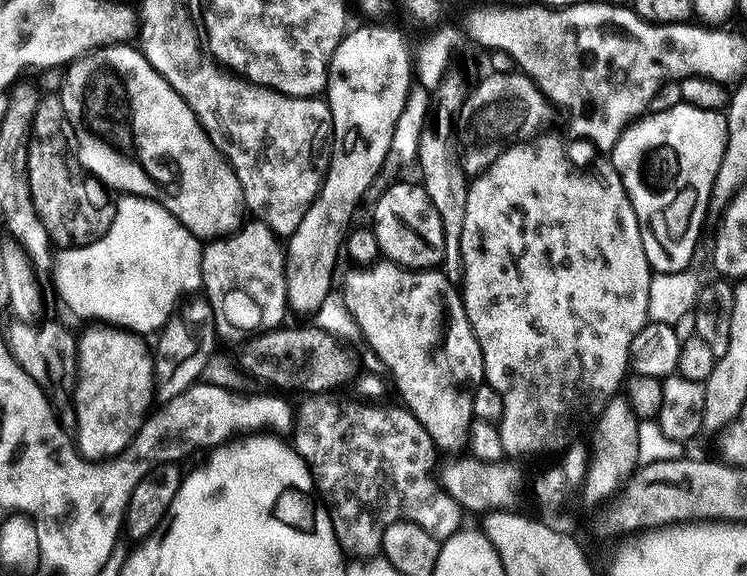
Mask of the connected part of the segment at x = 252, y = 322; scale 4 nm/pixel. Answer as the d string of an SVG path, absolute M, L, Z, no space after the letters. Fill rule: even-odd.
M259 218L249 219L235 232L209 239L203 245L200 258L203 291L216 292L210 296L213 309L228 308L214 316L216 331L223 339L225 336L228 340L243 341L244 332L259 334L285 323L284 312L289 311L286 268L286 248L281 237ZM232 308L245 308L248 312L235 312Z

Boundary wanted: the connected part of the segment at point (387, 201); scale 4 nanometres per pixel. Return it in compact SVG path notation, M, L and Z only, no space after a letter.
M392 182L388 189L381 194L380 197L376 200L376 209L372 212L371 223L374 225L374 231L376 237L378 238L378 246L382 253L383 259L391 260L394 264L400 264L404 268L415 268L417 270L432 270L437 266L443 265L444 262L444 230L442 228L442 218L438 214L438 210L434 206L432 201L431 194L424 188L423 183L416 182L416 184L396 184L400 182Z

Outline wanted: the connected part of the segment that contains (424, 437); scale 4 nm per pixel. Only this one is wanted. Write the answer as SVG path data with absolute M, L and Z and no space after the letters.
M336 394L309 395L300 408L298 404L295 409L294 427L290 433L295 452L308 464L315 491L326 509L327 519L334 526L340 549L352 558L375 557L380 552L386 526L399 520L422 526L422 530L441 542L453 536L462 527L462 509L440 483L428 477L432 463L433 468L437 463L438 449L430 434L426 434L422 422L418 422L407 407L376 408L380 406L356 400L339 400Z

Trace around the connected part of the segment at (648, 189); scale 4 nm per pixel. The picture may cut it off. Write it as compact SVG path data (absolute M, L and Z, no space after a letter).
M682 103L670 106L670 110L649 111L638 120L633 120L614 145L616 152L615 171L626 186L630 202L642 225L642 246L653 273L682 272L696 256L700 244L700 231L708 216L712 201L712 187L722 166L723 154L727 149L728 117L717 109L699 108Z

